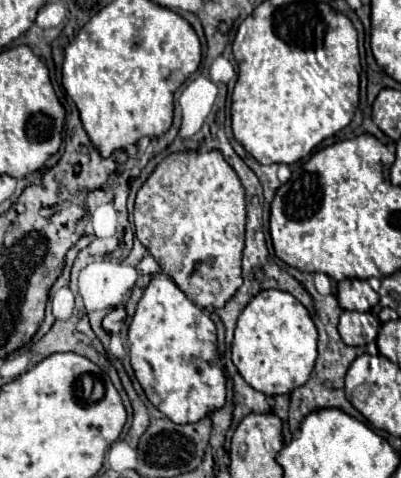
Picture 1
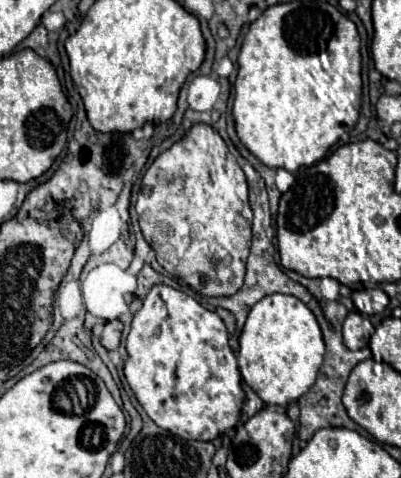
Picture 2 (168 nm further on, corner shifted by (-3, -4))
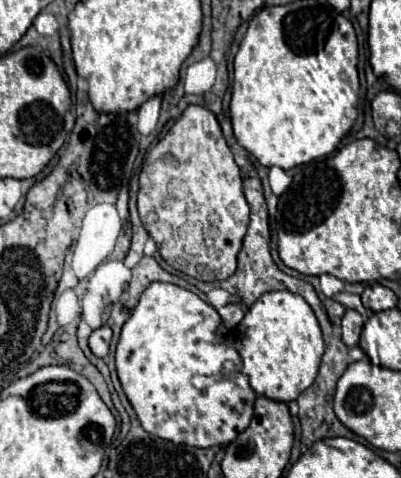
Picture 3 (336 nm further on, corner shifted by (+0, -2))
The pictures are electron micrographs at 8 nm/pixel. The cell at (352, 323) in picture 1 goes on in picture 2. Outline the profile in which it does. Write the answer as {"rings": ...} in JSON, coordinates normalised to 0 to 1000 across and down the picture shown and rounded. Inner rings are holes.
{"rings":[[[873,651],[858,672],[858,722],[875,734],[913,726],[923,713],[935,686],[915,663],[903,661],[893,651]]]}

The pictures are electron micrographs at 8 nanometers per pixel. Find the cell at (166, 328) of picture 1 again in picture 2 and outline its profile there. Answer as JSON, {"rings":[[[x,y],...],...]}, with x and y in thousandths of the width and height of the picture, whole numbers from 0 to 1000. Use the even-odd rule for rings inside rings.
{"rings":[[[384,596],[364,617],[354,646],[329,667],[329,684],[314,705],[314,734],[319,755],[309,759],[309,785],[344,843],[394,893],[459,918],[529,923],[559,902],[594,889],[608,818],[599,810],[589,747],[569,726],[569,697],[559,672],[534,651],[509,646],[474,617],[419,596]]]}

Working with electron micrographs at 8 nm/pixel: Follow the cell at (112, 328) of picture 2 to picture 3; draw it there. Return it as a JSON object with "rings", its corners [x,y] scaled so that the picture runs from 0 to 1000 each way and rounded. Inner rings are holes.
{"rings":[[[267,680],[237,688],[222,705],[222,730],[237,747],[262,751],[272,738],[272,713],[277,713],[277,688]]]}

